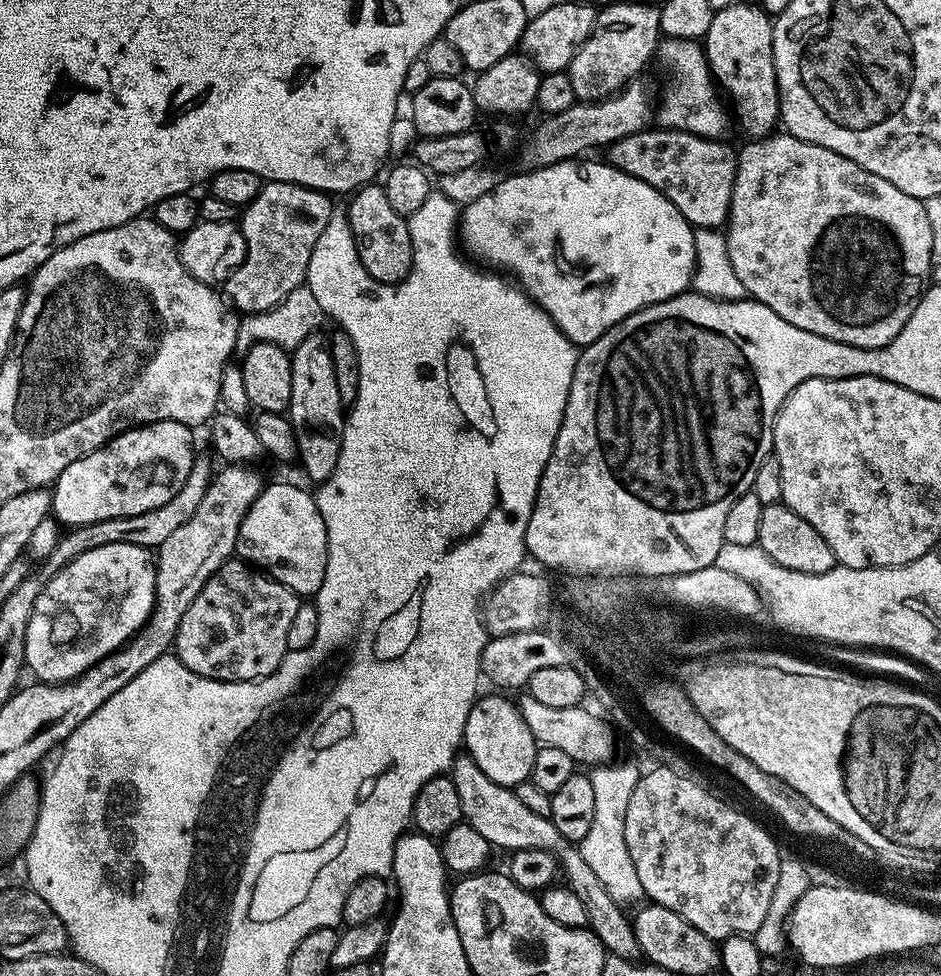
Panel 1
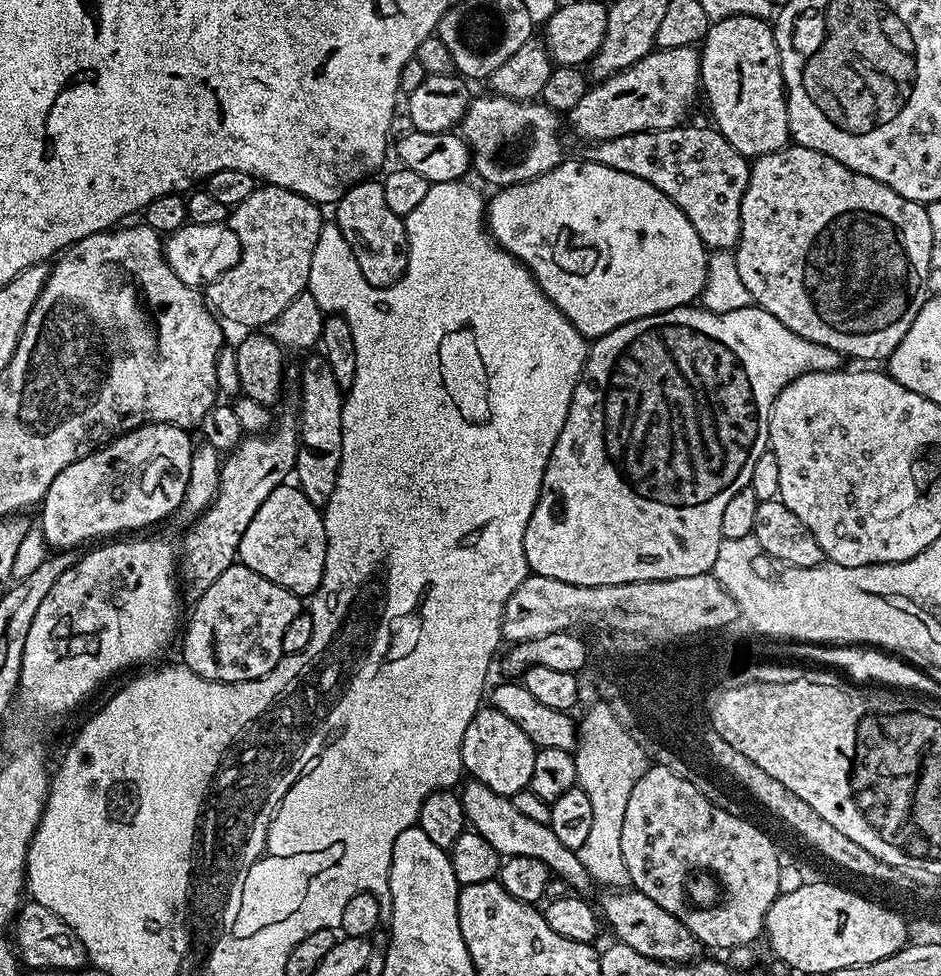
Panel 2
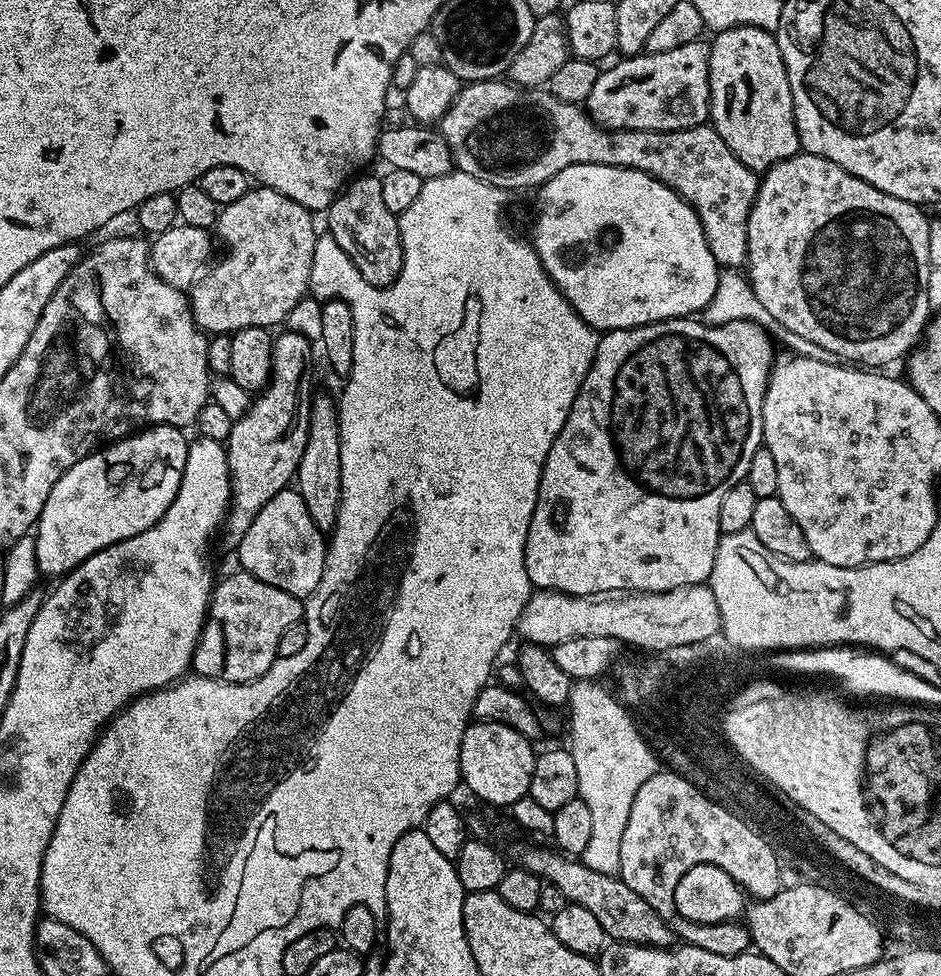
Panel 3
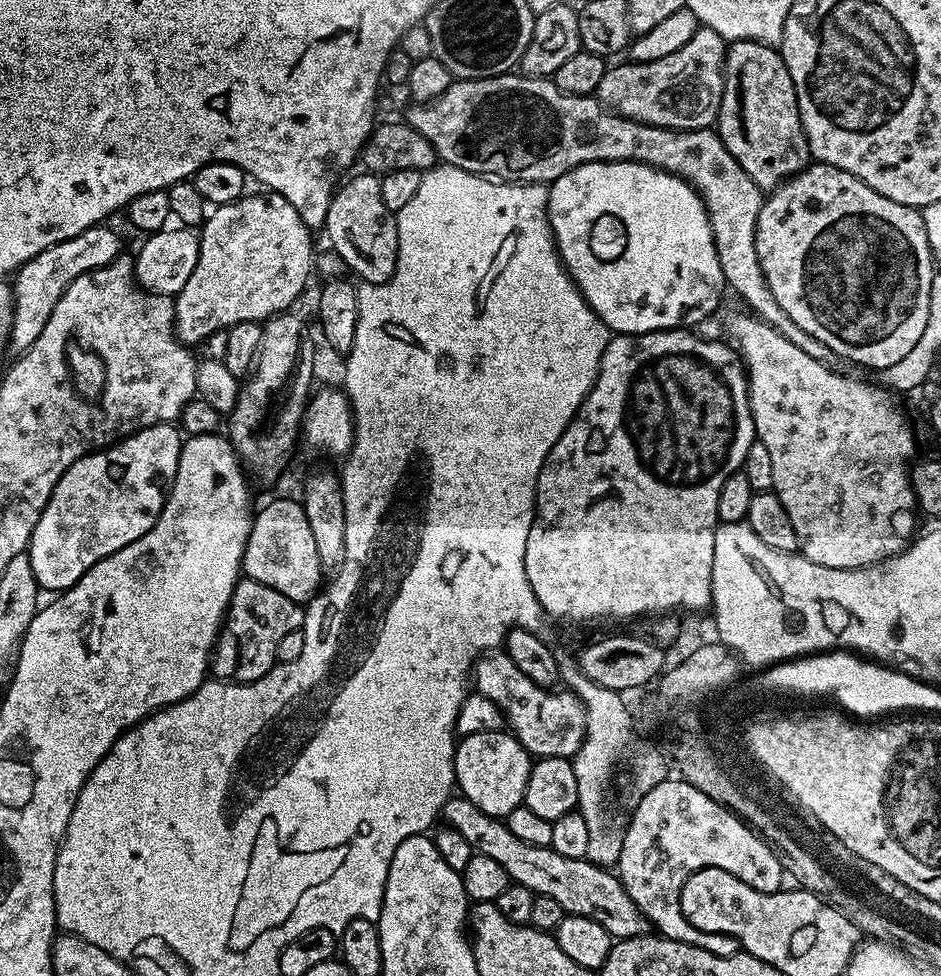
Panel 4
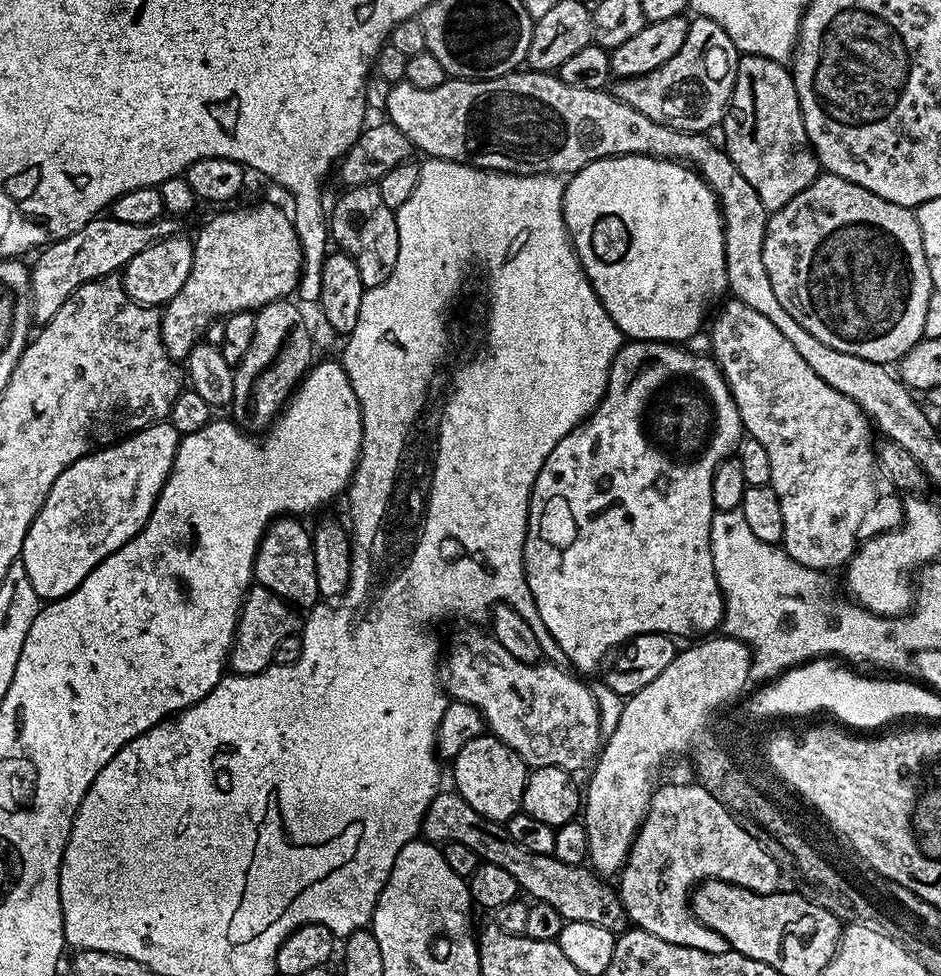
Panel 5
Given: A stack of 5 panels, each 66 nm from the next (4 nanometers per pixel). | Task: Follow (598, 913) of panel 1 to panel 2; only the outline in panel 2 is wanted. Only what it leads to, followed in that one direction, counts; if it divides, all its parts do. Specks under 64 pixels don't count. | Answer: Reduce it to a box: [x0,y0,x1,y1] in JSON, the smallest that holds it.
[459,779,594,897]

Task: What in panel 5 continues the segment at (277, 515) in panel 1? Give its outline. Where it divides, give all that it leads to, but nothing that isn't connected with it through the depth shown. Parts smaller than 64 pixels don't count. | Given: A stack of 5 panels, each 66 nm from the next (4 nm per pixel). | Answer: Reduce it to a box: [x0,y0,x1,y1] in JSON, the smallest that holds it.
[252,518,321,610]

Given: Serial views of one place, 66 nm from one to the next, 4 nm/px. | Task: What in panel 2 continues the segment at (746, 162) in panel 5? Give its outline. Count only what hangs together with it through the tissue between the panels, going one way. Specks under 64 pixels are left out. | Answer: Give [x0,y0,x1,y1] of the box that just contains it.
[700,15,788,158]

